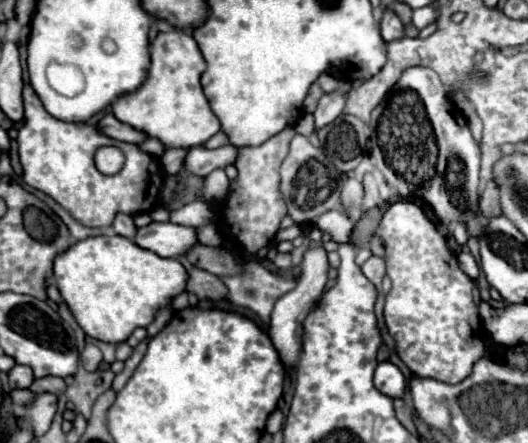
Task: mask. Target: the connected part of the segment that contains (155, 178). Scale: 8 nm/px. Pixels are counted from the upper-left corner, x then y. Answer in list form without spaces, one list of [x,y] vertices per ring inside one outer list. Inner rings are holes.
[[[24,86],[24,124],[18,130],[18,156],[24,168],[24,182],[54,198],[62,208],[66,208],[84,226],[110,226],[114,212],[126,212],[130,216],[138,212],[148,212],[160,202],[162,172],[156,158],[144,154],[136,144],[114,142],[102,136],[94,126],[70,124],[52,118],[44,108],[34,90]],[[100,146],[118,146],[124,156],[124,168],[114,176],[104,176],[94,166],[94,152]]]

